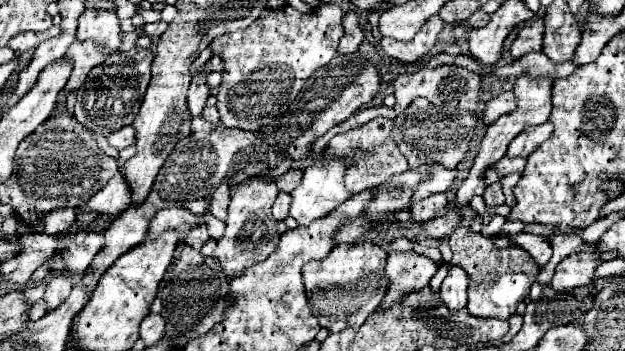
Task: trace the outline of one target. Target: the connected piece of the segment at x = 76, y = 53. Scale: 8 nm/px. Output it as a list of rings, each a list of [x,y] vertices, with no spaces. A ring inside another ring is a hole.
[[[73,42],[65,54],[65,60],[69,60],[73,64],[73,70],[71,70],[71,76],[69,76],[69,82],[65,84],[65,88],[59,92],[57,96],[57,102],[55,102],[55,108],[53,108],[53,114],[57,114],[57,108],[61,108],[67,98],[71,94],[77,94],[77,88],[81,88],[81,84],[85,82],[85,76],[87,72],[97,66],[97,64],[103,64],[103,60],[107,58],[105,52],[97,50],[97,46],[93,42]]]

